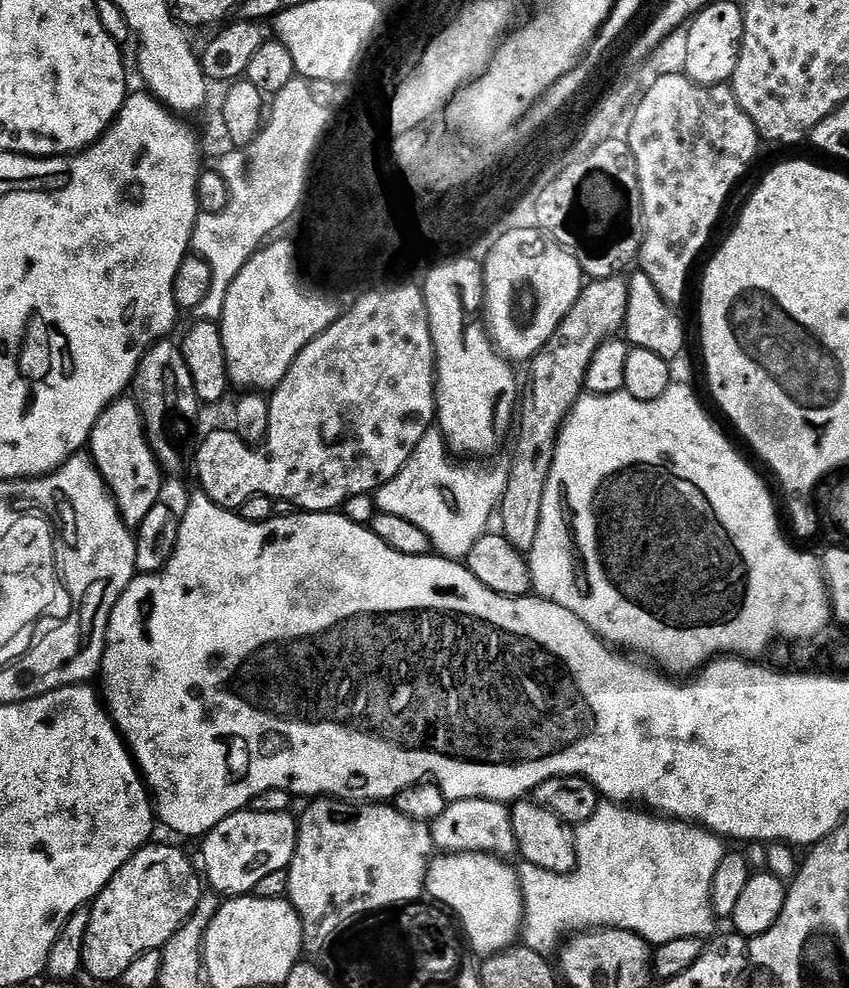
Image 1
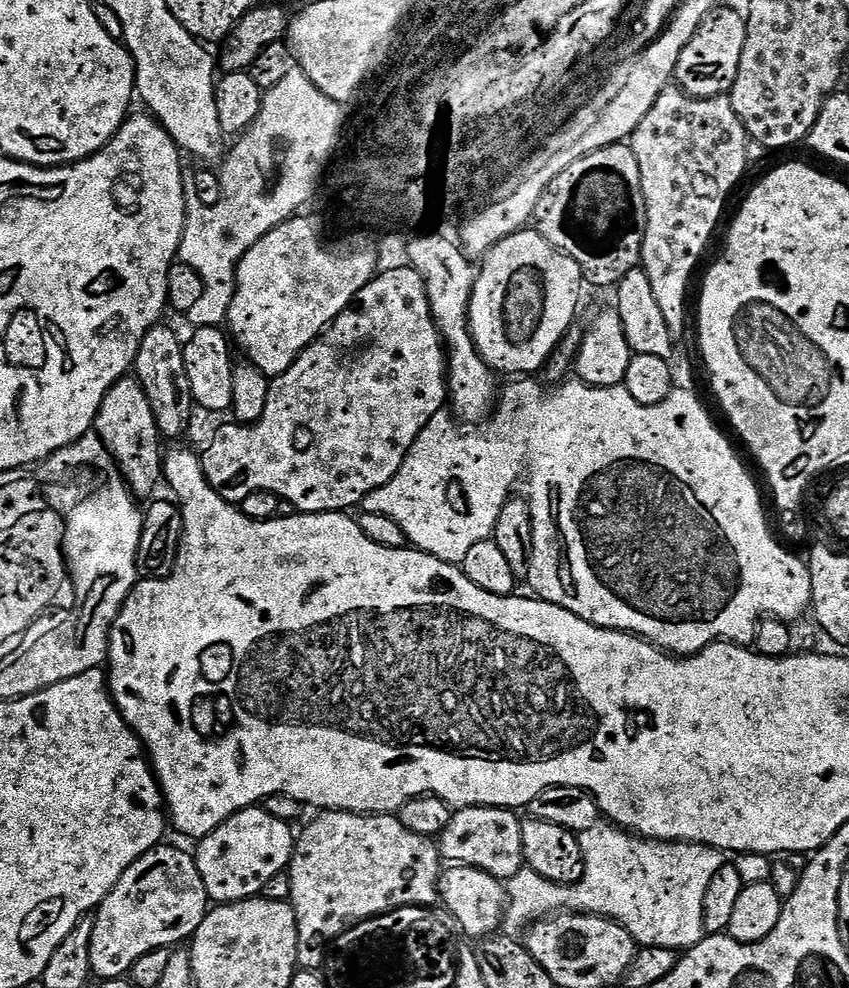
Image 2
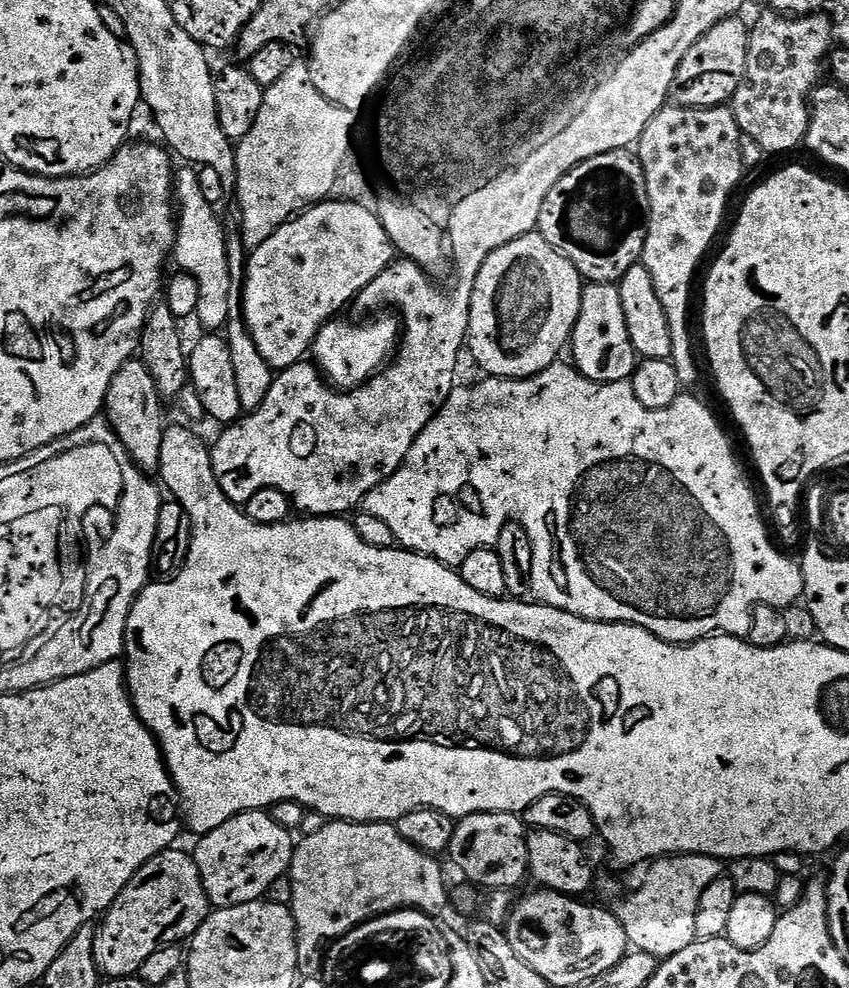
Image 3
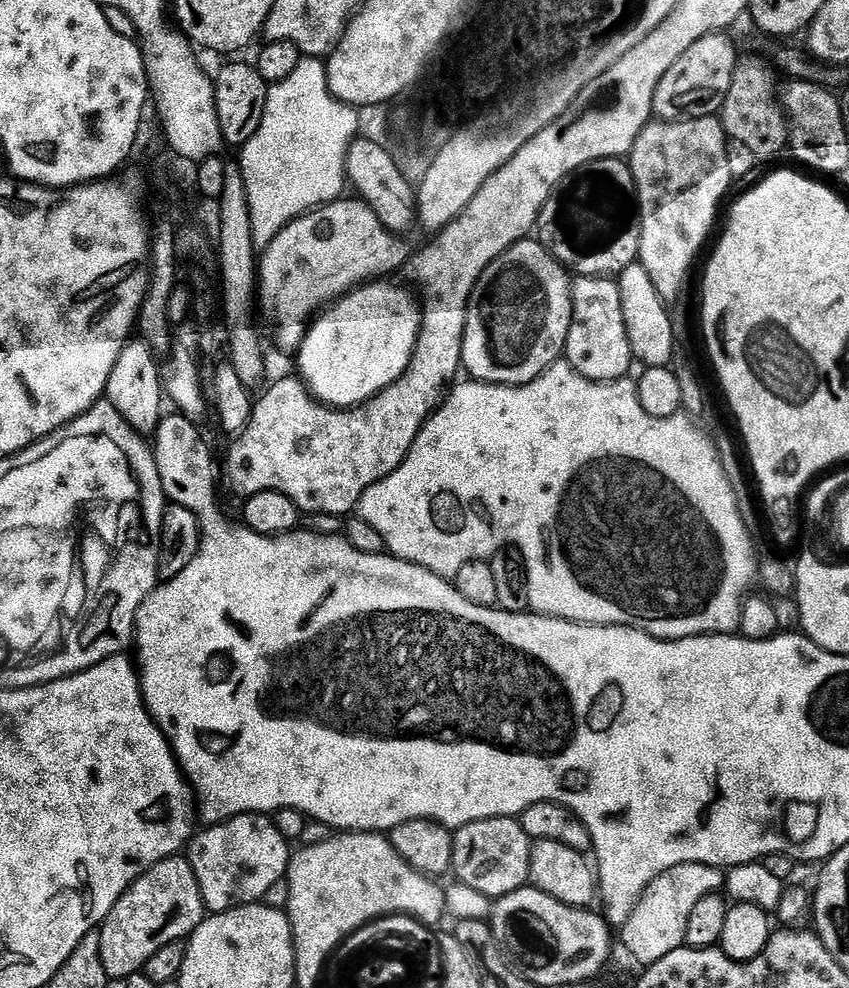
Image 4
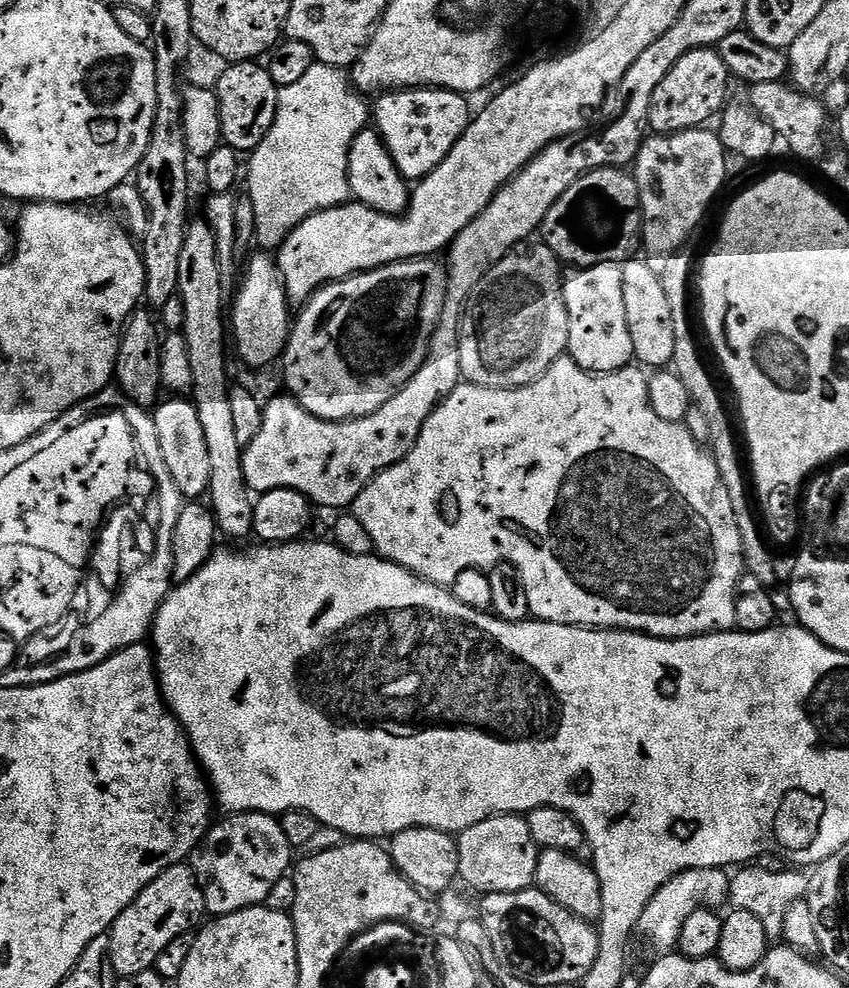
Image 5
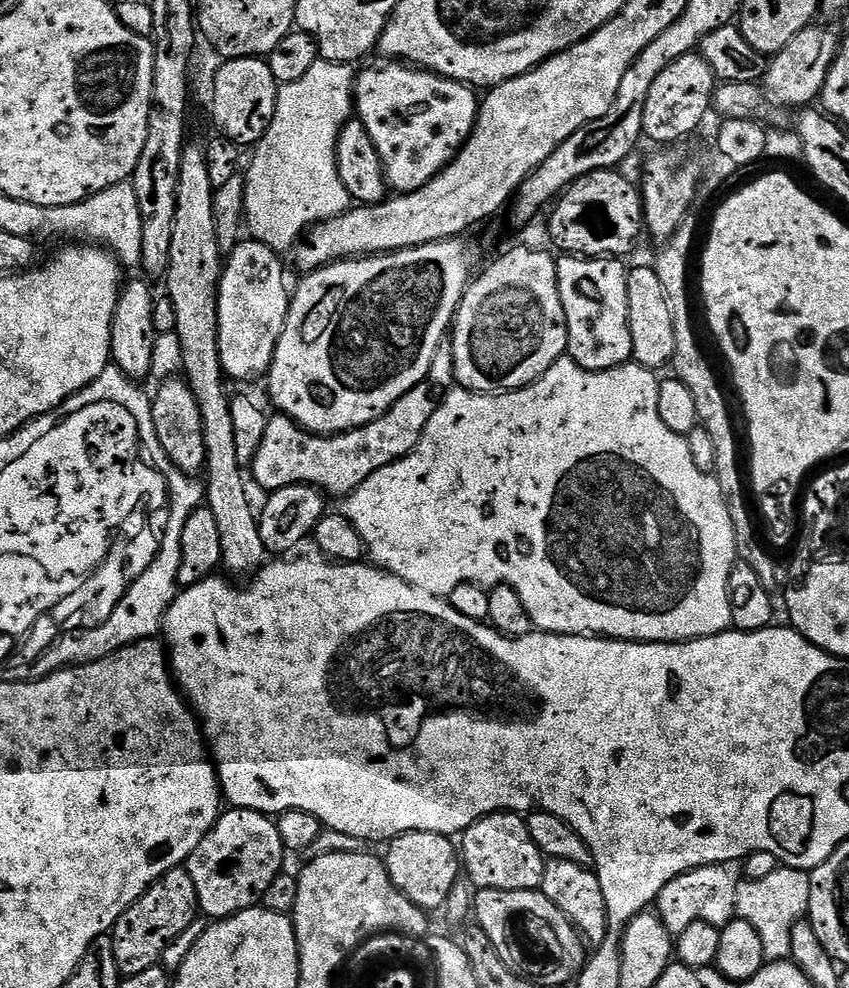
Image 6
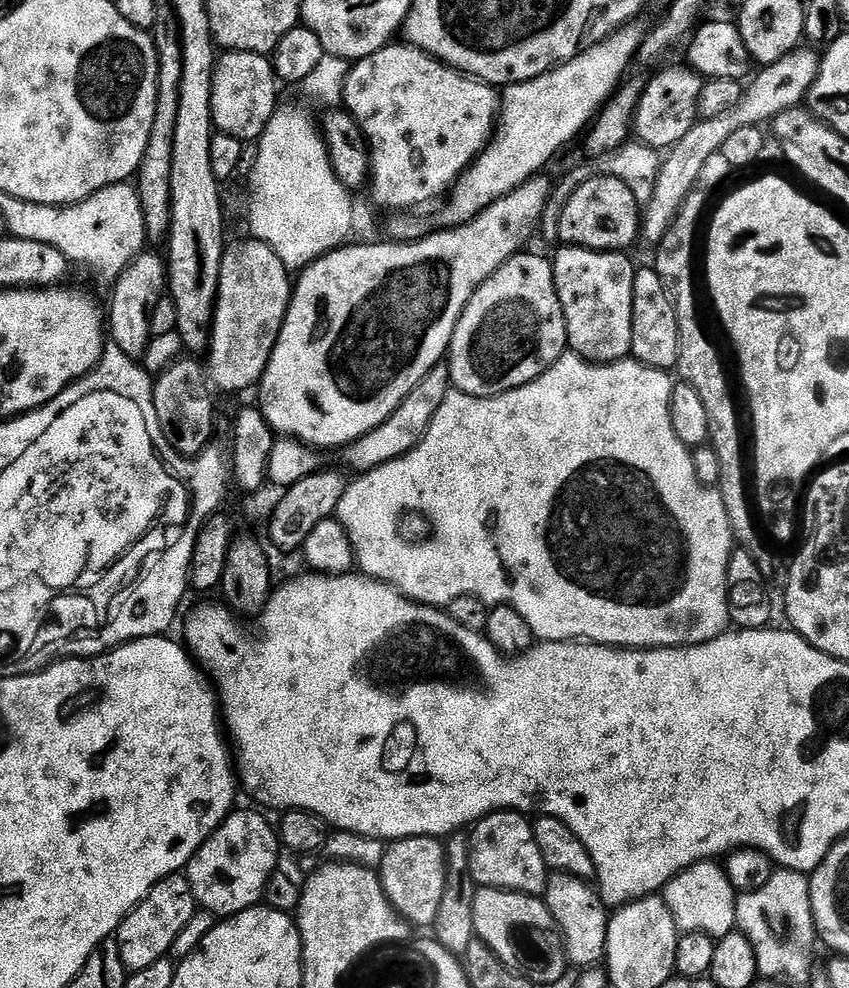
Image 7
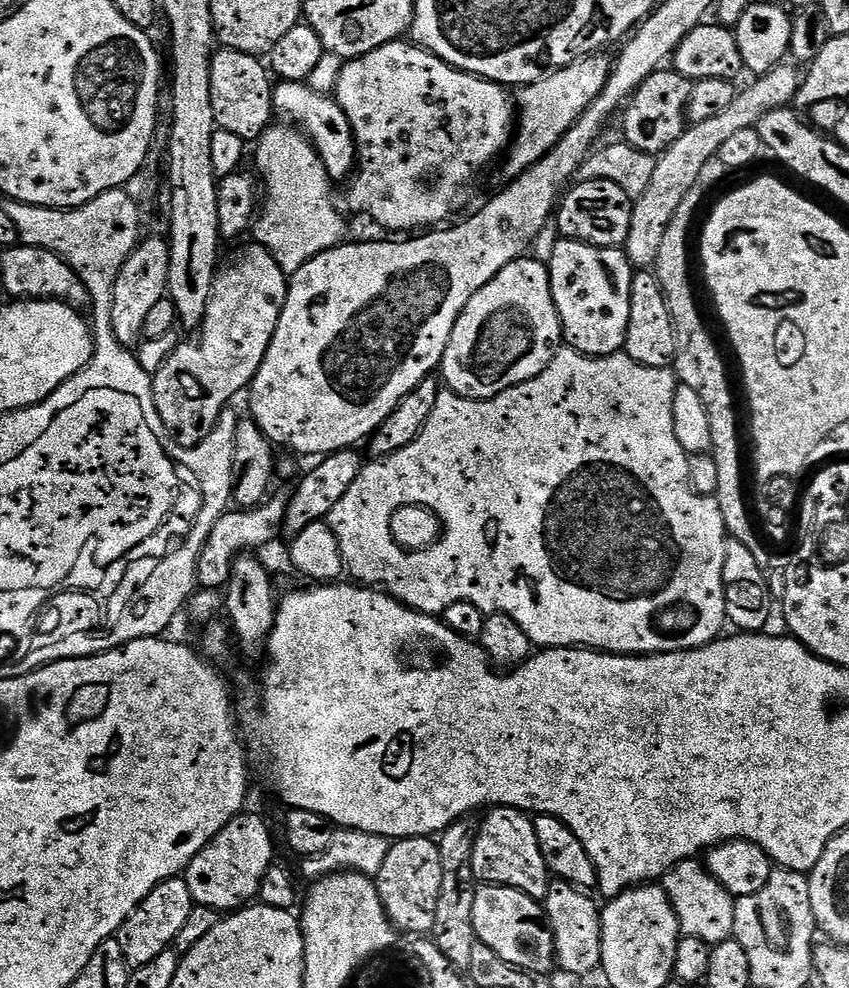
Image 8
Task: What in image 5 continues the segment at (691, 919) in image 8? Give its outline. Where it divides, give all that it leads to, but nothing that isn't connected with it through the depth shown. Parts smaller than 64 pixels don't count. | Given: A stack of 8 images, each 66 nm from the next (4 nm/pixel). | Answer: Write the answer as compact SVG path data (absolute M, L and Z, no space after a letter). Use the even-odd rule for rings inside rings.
M695 868L689 872L679 872L670 882L666 882L654 894L654 898L644 908L638 925L639 935L645 936L650 943L660 950L676 948L678 934L682 934L682 926L686 926L686 918L699 908L719 909L719 904L727 905L729 873L722 868Z

